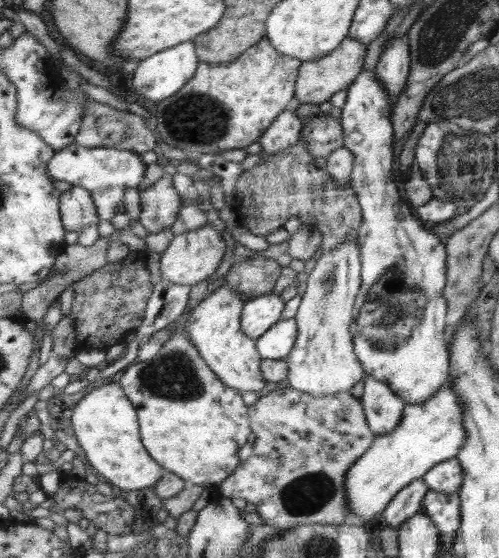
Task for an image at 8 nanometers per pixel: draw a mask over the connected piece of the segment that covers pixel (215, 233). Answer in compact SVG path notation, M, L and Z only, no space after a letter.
M210 223L196 230L174 235L173 240L160 258L161 279L178 285L188 285L190 288L209 278L218 269L220 261L226 251L226 242L221 233Z

